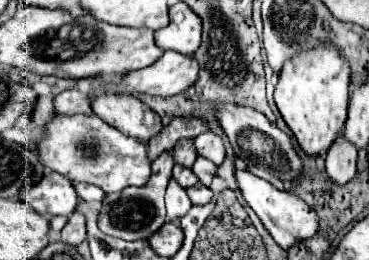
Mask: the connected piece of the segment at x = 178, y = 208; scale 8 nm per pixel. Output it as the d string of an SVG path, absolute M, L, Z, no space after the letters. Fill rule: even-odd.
M170 178L168 182L168 190L166 190L166 210L168 210L168 218L176 220L180 216L184 216L190 210L192 202L186 194L186 190L174 182L174 178Z

